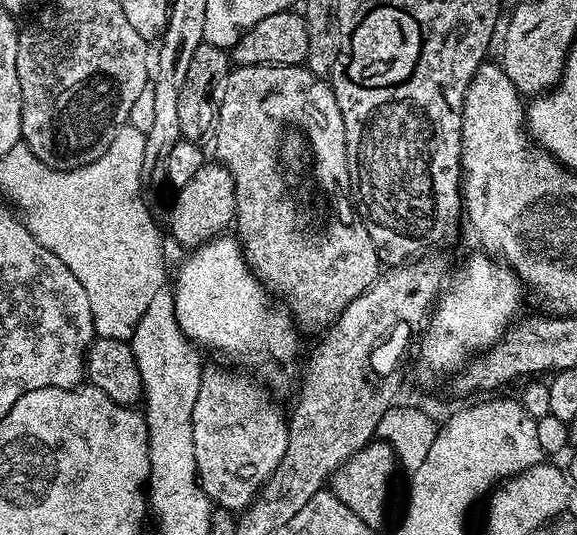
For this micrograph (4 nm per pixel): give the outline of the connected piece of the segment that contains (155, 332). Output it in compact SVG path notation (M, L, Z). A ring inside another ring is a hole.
M161 286L152 297L128 342L140 368L144 399L190 399L194 395L197 400L204 367L200 365L199 350L186 338L176 319L171 286Z

